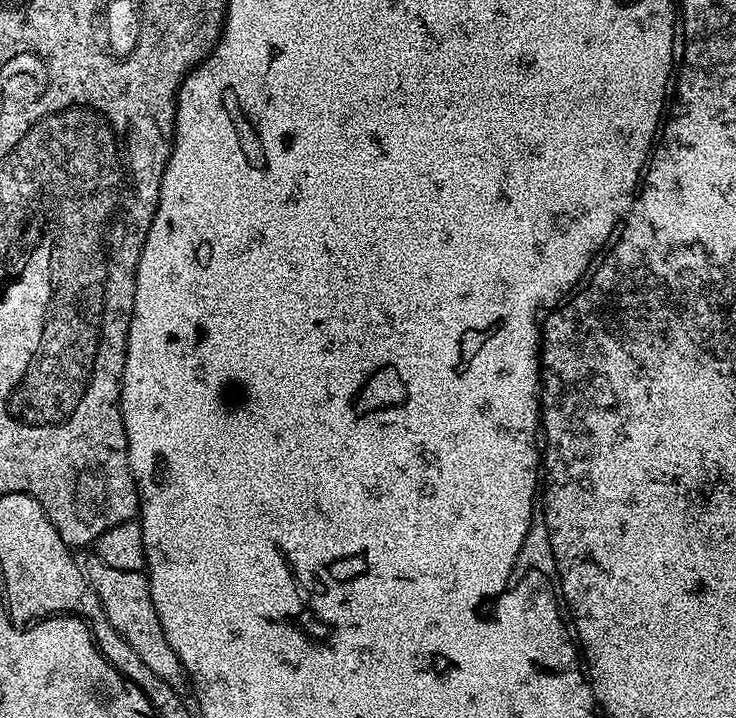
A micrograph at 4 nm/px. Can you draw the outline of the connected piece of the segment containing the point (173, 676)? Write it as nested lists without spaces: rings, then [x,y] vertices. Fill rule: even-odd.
[[[94,554],[83,557],[82,567],[84,576],[88,579],[88,587],[98,594],[102,602],[102,610],[110,622],[110,626],[124,641],[142,658],[144,665],[153,674],[158,674],[166,686],[170,686],[179,693],[189,687],[190,681],[185,672],[178,654],[174,654],[170,642],[166,642],[166,634],[162,634],[162,622],[158,622],[158,610],[154,610],[154,598],[150,598],[150,586],[144,572],[131,572],[130,570],[114,570],[114,566],[106,566],[102,558]]]

